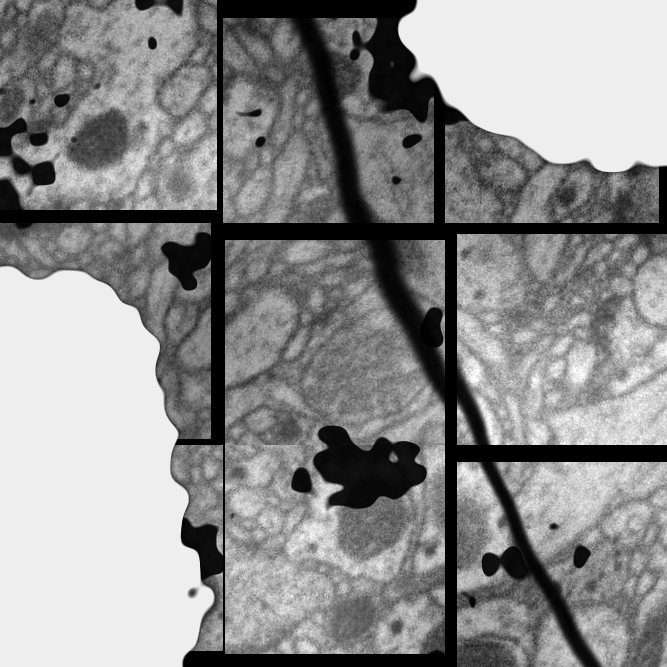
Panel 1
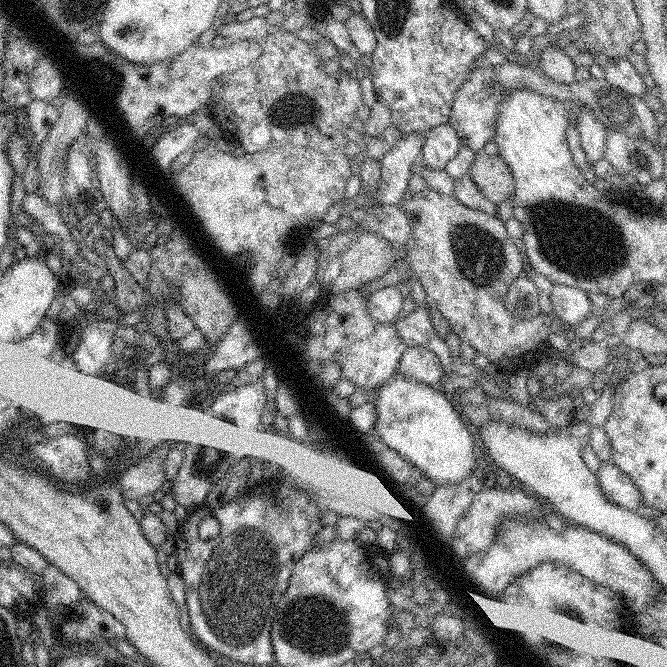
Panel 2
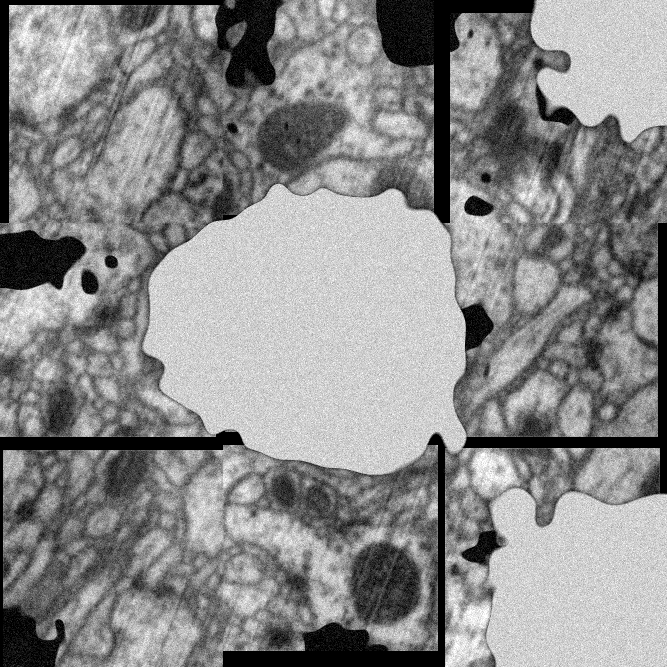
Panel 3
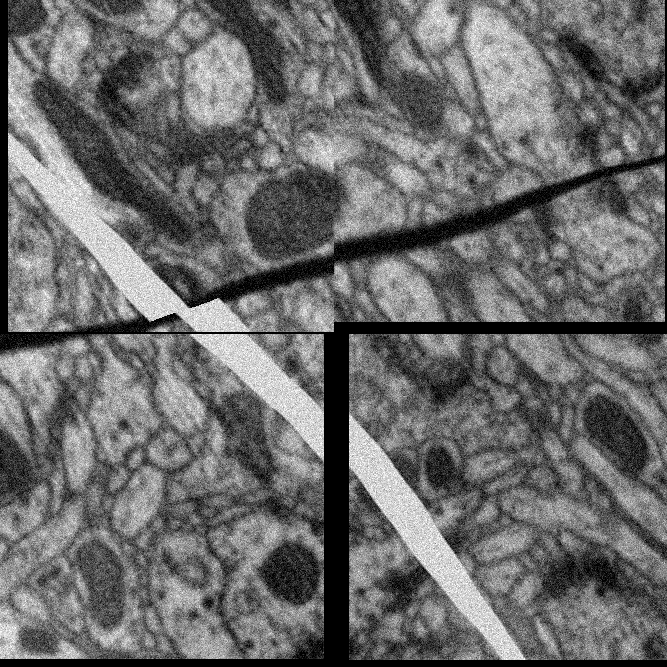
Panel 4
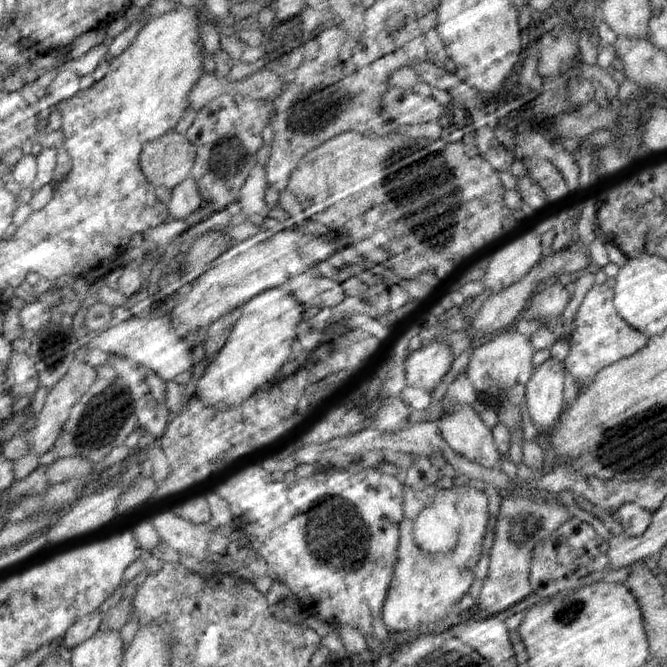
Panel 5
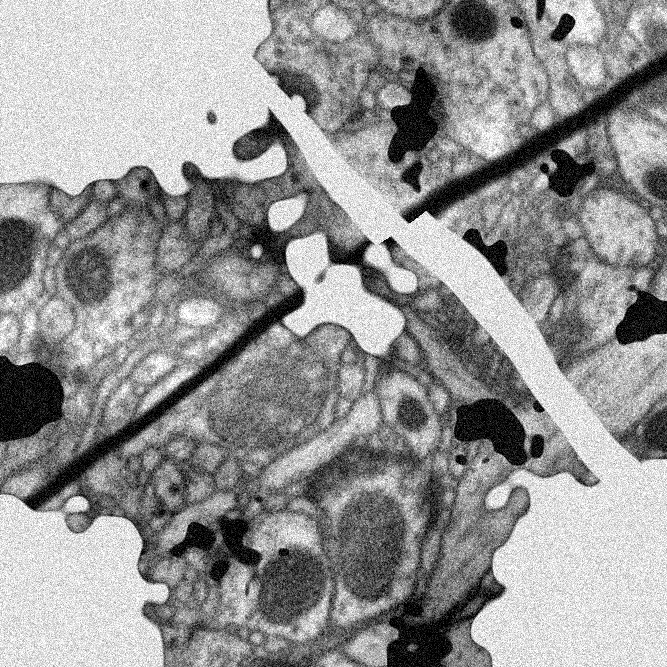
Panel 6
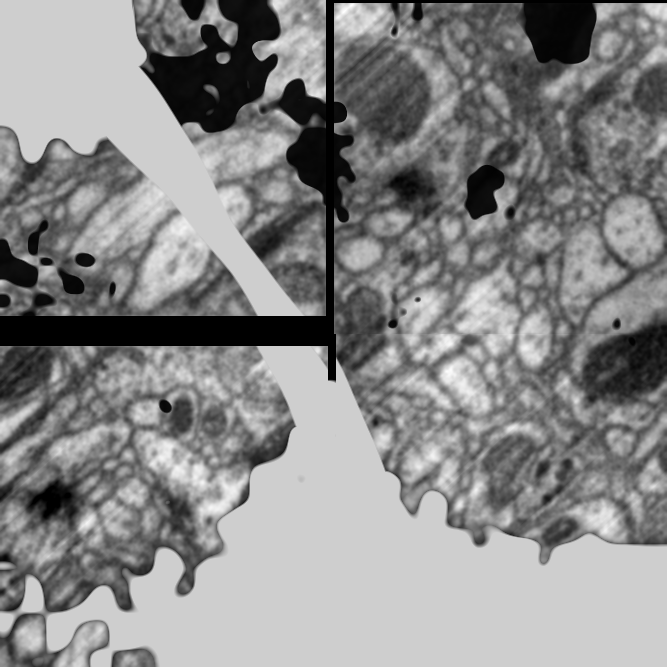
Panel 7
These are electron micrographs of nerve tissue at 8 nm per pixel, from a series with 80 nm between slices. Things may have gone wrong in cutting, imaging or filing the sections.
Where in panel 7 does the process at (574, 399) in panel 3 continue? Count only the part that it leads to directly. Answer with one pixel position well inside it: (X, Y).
(533, 344)

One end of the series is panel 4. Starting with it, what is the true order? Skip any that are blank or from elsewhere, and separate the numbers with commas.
4, 7, 5, 3, 1, 6, 2

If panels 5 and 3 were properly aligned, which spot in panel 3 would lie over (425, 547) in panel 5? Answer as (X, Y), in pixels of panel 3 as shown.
(467, 599)

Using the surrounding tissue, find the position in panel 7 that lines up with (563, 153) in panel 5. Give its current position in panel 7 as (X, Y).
(514, 54)

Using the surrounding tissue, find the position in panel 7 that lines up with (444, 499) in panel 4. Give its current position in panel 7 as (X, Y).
(171, 445)

